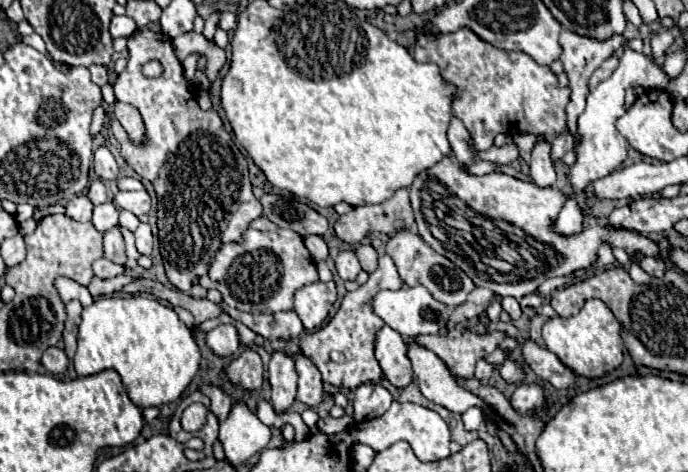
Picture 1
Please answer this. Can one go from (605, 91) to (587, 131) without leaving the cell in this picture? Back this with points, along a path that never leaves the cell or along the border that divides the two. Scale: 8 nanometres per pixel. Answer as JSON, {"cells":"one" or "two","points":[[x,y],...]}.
{"cells":"one","points":[[599,101]]}

